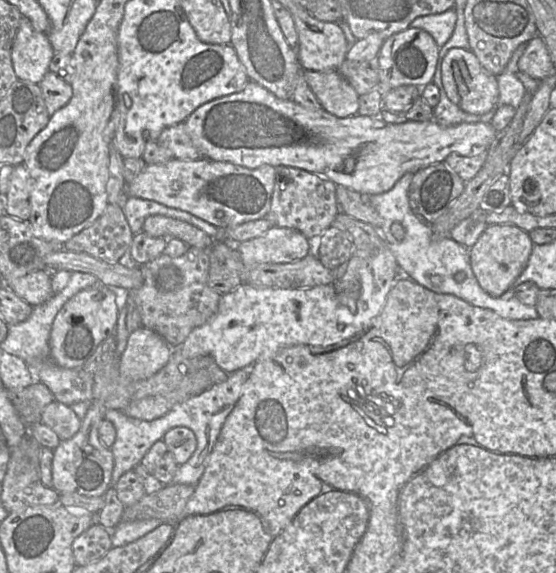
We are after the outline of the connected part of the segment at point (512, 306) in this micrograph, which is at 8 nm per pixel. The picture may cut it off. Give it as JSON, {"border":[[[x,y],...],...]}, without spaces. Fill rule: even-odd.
{"border":[[[411,173],[403,175],[387,192],[367,196],[366,200],[381,217],[379,237],[394,255],[402,277],[408,277],[426,289],[456,296],[469,304],[492,310],[504,319],[530,320],[538,318],[534,306],[521,303],[512,289],[497,297],[490,295],[478,284],[471,269],[468,250],[449,236],[436,238],[431,223],[425,222],[411,209],[408,189]]]}

